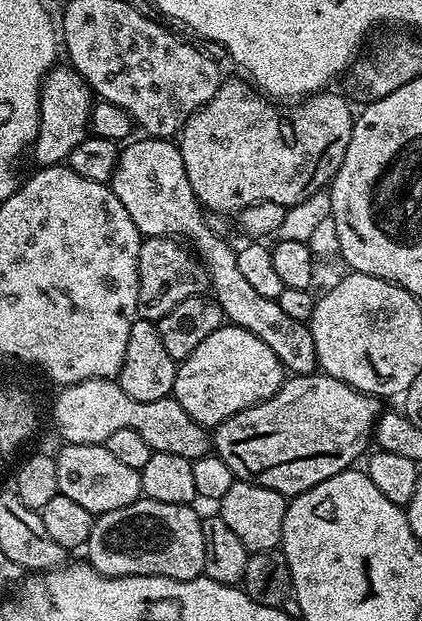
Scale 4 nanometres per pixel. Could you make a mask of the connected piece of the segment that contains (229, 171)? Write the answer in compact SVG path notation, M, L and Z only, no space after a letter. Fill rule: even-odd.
M223 80L214 98L190 114L177 138L184 171L188 171L188 183L192 183L198 204L209 212L238 215L249 205L260 203L294 206L325 190L344 163L344 151L352 139L355 114L350 113L351 102L341 92L323 91L291 104L290 113L285 113L281 104L259 93L249 80L241 80Z

